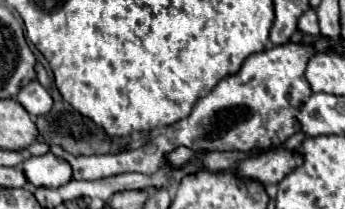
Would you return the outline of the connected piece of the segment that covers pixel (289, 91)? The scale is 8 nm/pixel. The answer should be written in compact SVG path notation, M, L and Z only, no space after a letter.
M282 44L282 46L274 46L270 50L264 50L260 54L250 56L240 72L226 76L216 90L212 90L208 96L200 98L192 110L190 116L178 120L176 124L164 128L152 142L144 144L138 150L130 150L130 152L122 152L116 156L80 156L74 158L72 154L64 152L58 145L50 146L50 150L68 160L72 170L74 170L74 178L76 180L98 180L98 178L106 178L106 176L114 176L114 174L122 174L122 172L142 172L142 174L154 174L162 164L164 164L164 154L174 150L176 146L188 146L188 148L202 148L202 150L252 150L252 148L272 148L282 144L288 136L292 136L294 132L298 132L298 122L294 120L294 112L298 112L298 104L306 102L312 94L310 86L302 86L302 76L306 70L306 64L310 60L310 52L306 52L306 48L302 48L302 44Z

